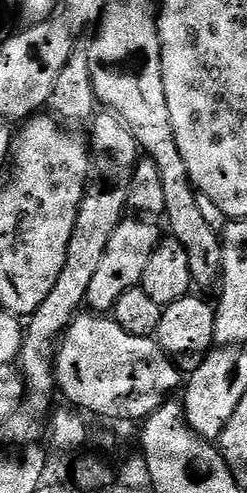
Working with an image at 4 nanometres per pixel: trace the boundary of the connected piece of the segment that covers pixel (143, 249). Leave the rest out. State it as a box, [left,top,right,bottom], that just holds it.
[86,217,161,313]

